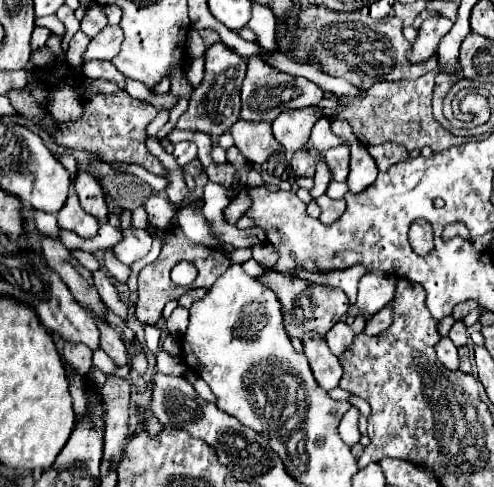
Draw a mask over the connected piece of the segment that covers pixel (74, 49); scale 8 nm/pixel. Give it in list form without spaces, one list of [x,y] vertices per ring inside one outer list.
[[[81,30],[71,38],[71,42],[69,42],[69,64],[75,64],[75,68],[83,64],[83,52],[87,50],[89,42],[91,42],[91,38],[87,34],[83,34]]]

